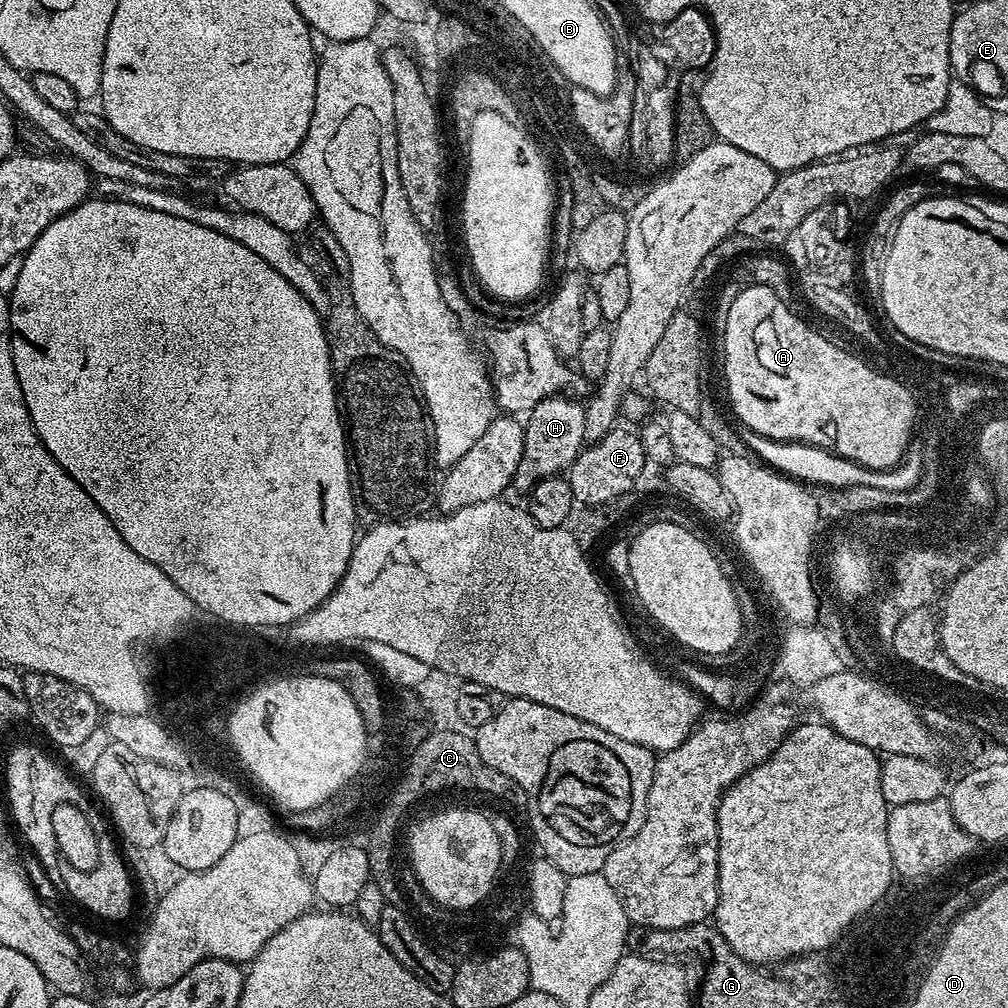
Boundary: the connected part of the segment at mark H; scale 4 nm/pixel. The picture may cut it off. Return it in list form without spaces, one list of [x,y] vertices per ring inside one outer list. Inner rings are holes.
[[[557,394],[533,405],[524,422],[523,452],[515,470],[513,489],[526,494],[540,481],[567,471],[584,448],[583,405]]]

